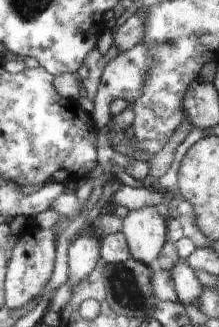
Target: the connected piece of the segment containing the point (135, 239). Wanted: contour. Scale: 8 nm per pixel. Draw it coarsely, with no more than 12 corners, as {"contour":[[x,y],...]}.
{"contour":[[152,205],[124,217],[132,258],[155,265],[167,242],[166,219]]}

